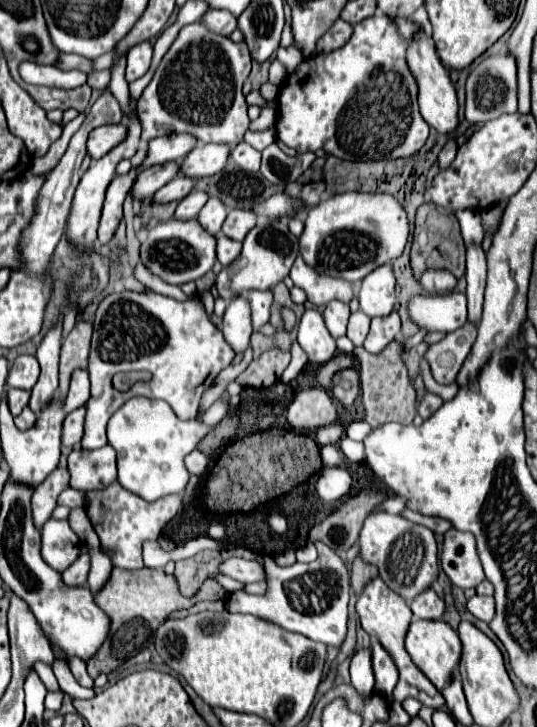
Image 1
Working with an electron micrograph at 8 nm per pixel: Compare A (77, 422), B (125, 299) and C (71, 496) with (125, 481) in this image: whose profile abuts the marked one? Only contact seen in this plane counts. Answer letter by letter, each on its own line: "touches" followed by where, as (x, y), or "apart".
A: apart
B: touches (148, 398)
C: apart

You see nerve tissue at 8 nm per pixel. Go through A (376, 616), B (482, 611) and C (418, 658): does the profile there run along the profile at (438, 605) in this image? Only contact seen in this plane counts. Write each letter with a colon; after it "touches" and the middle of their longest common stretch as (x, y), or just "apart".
A: touches (411, 610)
B: apart
C: touches (427, 620)

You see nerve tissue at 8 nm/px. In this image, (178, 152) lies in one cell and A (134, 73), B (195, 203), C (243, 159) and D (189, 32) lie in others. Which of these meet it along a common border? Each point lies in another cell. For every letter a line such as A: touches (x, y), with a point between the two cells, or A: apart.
A: apart
B: apart
C: apart
D: touches (172, 133)

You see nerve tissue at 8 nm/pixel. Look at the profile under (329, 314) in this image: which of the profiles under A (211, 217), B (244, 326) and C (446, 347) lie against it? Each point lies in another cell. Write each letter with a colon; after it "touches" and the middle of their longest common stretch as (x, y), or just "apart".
A: apart
B: apart
C: apart

